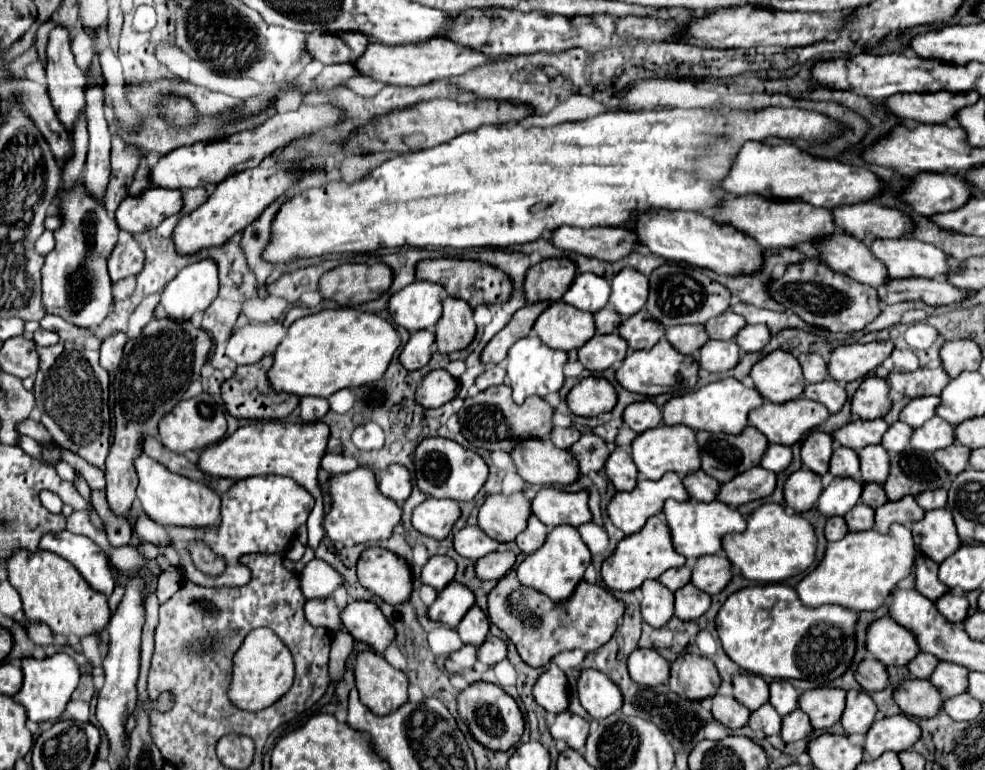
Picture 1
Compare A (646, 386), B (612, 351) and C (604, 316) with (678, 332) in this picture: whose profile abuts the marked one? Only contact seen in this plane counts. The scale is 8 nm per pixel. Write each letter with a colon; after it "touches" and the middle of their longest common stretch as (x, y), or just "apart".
A: touches (677, 349)
B: apart
C: apart

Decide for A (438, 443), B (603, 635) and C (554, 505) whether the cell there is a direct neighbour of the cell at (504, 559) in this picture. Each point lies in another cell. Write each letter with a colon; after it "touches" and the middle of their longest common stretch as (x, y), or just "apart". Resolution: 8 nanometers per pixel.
A: apart
B: touches (505, 575)
C: apart

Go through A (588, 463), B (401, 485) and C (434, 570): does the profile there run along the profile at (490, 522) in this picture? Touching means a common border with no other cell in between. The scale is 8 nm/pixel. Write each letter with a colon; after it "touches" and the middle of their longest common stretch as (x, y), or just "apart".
A: apart
B: apart
C: apart

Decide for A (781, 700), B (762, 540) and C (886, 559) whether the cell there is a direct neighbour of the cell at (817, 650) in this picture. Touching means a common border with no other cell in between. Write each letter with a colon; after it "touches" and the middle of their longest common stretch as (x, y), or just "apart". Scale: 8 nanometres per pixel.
A: touches (779, 679)
B: touches (768, 582)
C: touches (824, 604)

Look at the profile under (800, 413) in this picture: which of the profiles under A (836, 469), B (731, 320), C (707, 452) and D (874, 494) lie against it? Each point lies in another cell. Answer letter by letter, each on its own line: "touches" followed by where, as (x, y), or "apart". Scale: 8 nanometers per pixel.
A: apart
B: apart
C: touches (761, 432)
D: apart

